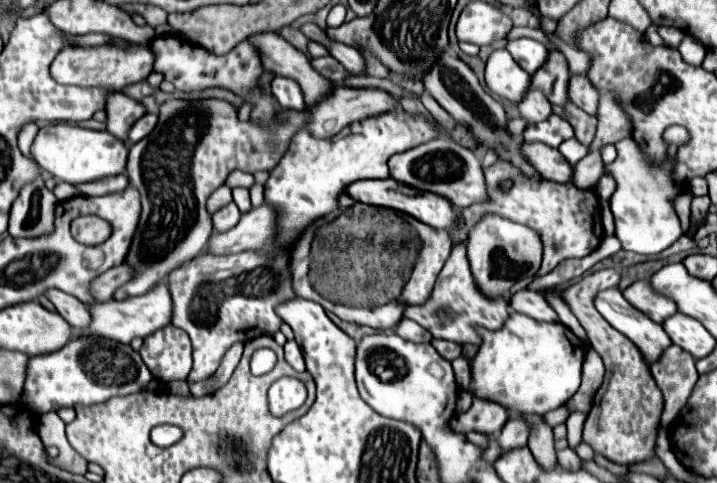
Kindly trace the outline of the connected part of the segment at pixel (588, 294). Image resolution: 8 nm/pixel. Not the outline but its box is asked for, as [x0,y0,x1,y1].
[562,268,664,464]

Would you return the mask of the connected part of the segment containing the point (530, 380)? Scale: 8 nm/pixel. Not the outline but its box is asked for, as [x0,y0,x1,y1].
[472,312,584,414]

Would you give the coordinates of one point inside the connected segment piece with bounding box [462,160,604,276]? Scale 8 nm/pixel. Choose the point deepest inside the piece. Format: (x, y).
(569, 220)

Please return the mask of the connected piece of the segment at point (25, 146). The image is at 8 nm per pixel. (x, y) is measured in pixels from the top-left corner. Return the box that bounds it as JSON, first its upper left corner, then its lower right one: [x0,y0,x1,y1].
[18,124,38,158]

